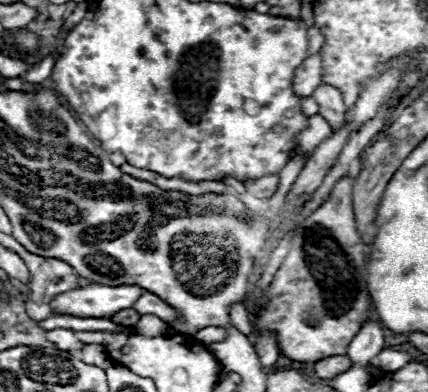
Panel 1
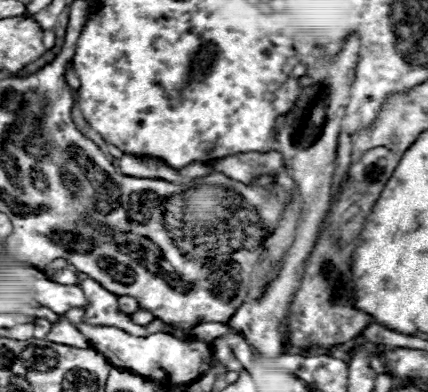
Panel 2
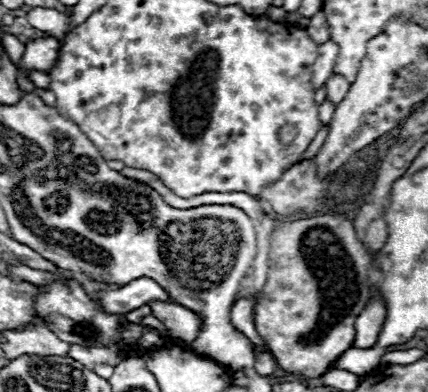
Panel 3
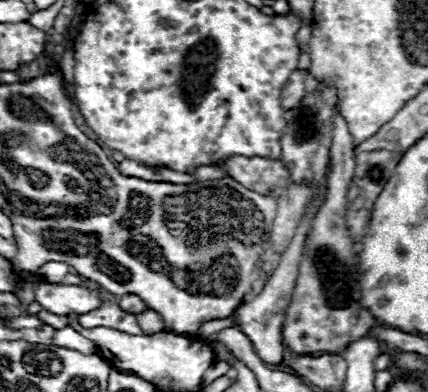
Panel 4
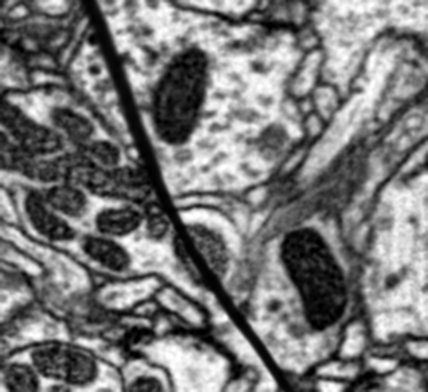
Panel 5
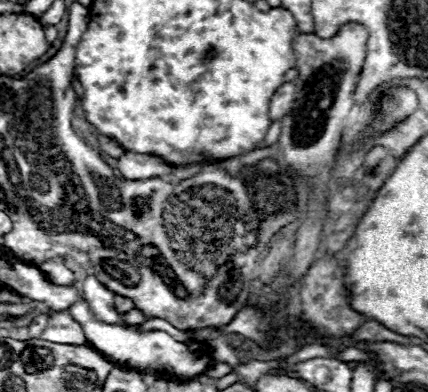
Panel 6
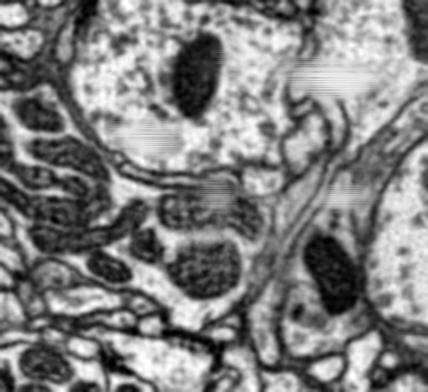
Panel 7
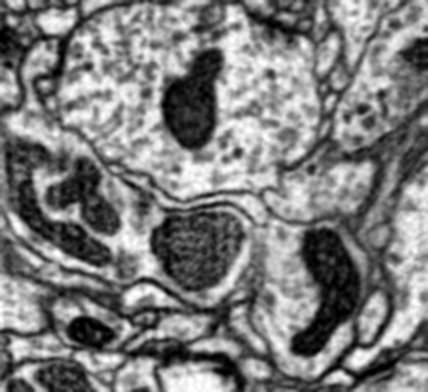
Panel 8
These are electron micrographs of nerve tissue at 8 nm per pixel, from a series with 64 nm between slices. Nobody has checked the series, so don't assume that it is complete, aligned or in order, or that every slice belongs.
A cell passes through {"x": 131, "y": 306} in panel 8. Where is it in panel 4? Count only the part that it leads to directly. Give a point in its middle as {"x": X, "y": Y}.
{"x": 65, "y": 300}

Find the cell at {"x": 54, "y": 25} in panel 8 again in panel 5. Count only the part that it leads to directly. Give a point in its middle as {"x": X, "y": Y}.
{"x": 56, "y": 6}

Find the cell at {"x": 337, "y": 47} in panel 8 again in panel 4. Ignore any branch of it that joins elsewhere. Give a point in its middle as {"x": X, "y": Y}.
{"x": 295, "y": 92}

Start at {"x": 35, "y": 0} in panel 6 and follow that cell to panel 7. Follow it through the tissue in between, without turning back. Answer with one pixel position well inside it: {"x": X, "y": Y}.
{"x": 49, "y": 0}

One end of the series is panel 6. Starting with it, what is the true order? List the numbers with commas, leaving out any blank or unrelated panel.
6, 2, 4, 7, 1, 5, 3, 8

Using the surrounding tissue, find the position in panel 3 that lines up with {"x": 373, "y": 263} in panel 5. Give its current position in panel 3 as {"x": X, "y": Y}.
{"x": 387, "y": 256}

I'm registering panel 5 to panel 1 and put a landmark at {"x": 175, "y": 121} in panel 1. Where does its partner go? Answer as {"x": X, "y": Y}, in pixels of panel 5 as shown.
{"x": 157, "y": 130}

